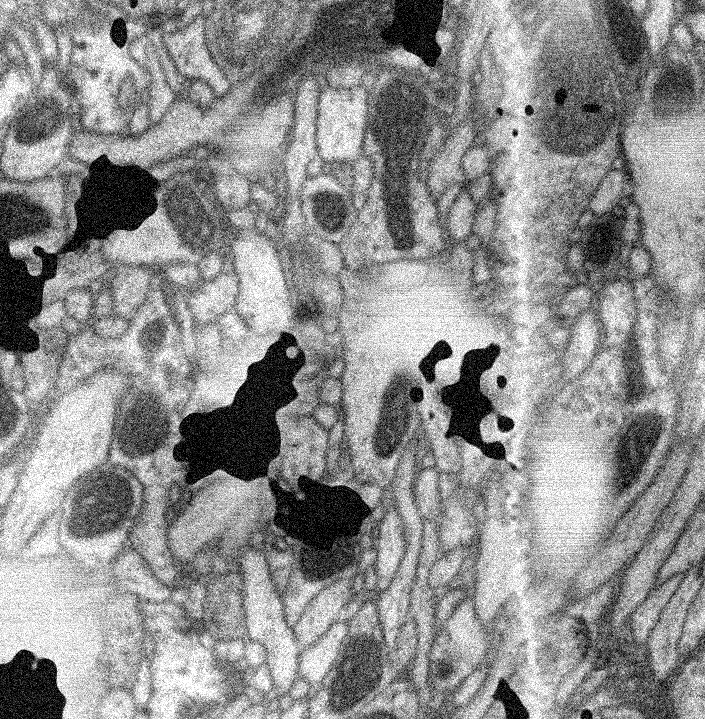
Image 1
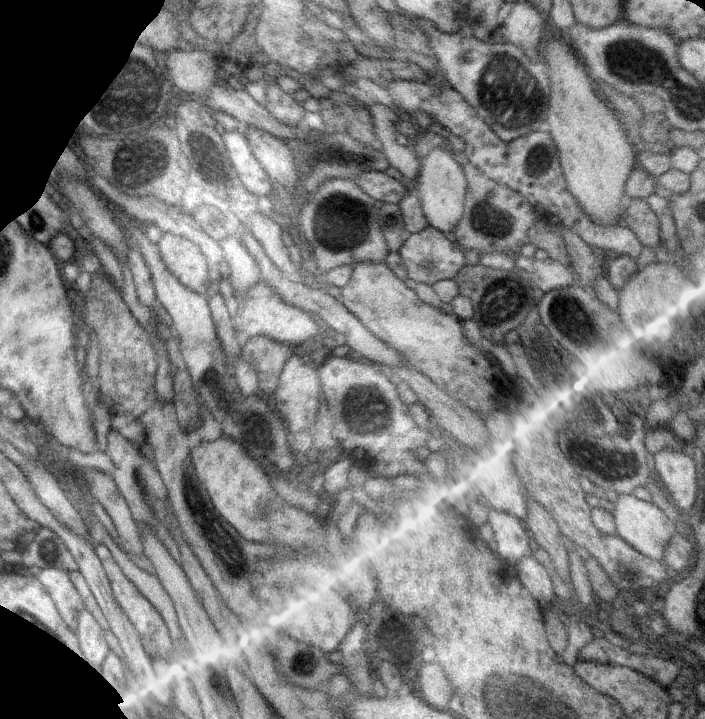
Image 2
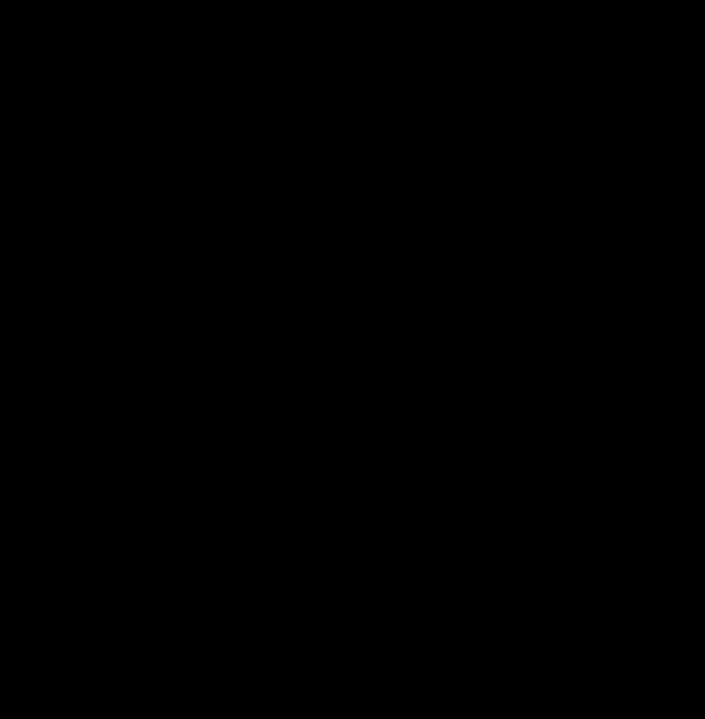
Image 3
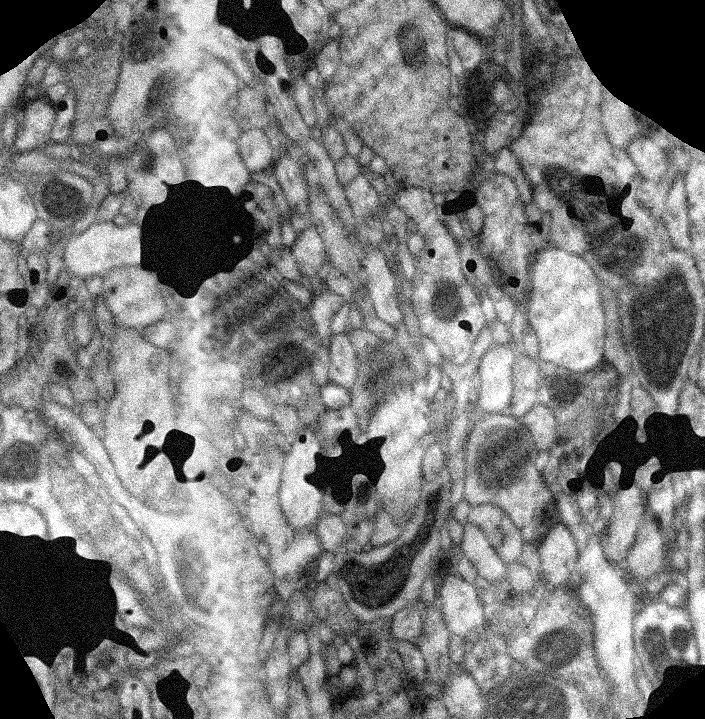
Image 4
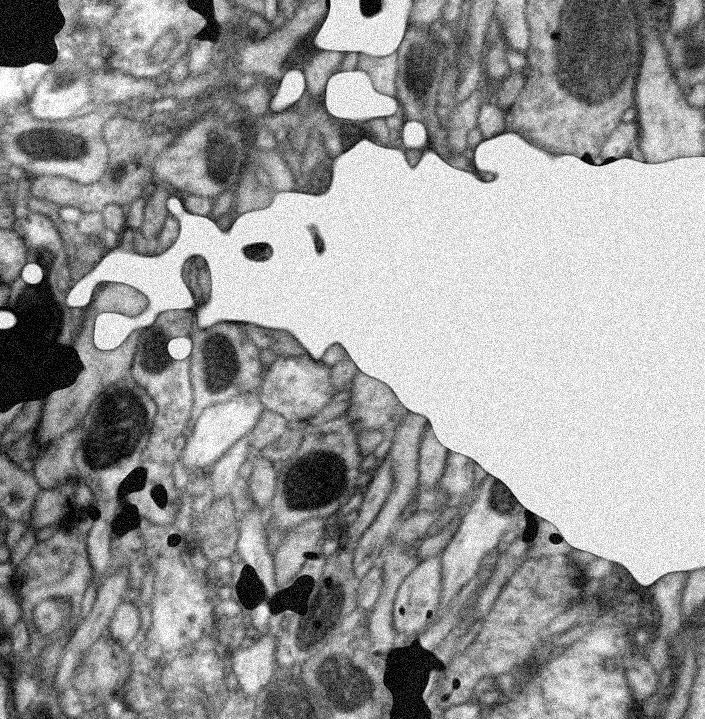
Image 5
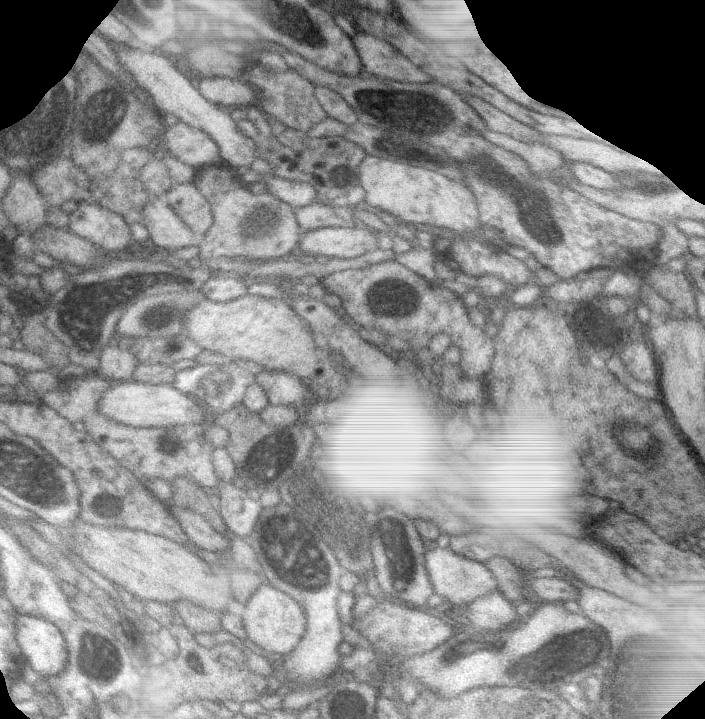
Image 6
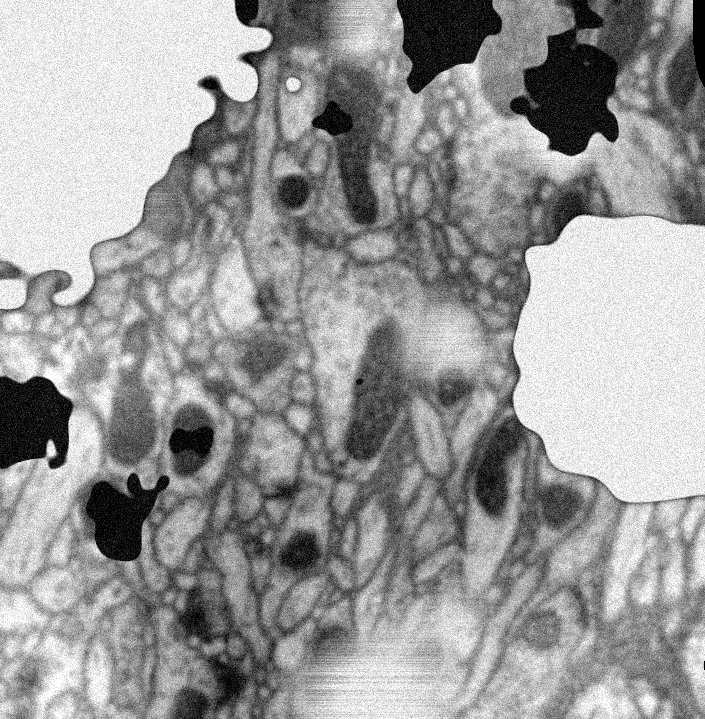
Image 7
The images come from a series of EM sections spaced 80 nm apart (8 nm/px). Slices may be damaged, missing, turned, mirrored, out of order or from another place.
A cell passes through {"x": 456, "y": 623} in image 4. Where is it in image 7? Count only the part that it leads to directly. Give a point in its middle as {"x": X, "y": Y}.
{"x": 289, "y": 649}

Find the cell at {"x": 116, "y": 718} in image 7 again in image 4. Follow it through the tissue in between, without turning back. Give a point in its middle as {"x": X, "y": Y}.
{"x": 299, "y": 716}

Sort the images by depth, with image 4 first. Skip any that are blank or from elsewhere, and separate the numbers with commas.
4, 6, 2, 5, 1, 7

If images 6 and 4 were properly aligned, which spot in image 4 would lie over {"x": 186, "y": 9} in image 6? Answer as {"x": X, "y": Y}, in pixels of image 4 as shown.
{"x": 684, "y": 601}

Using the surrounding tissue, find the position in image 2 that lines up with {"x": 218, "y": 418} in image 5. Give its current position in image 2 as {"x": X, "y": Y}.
{"x": 453, "y": 186}

